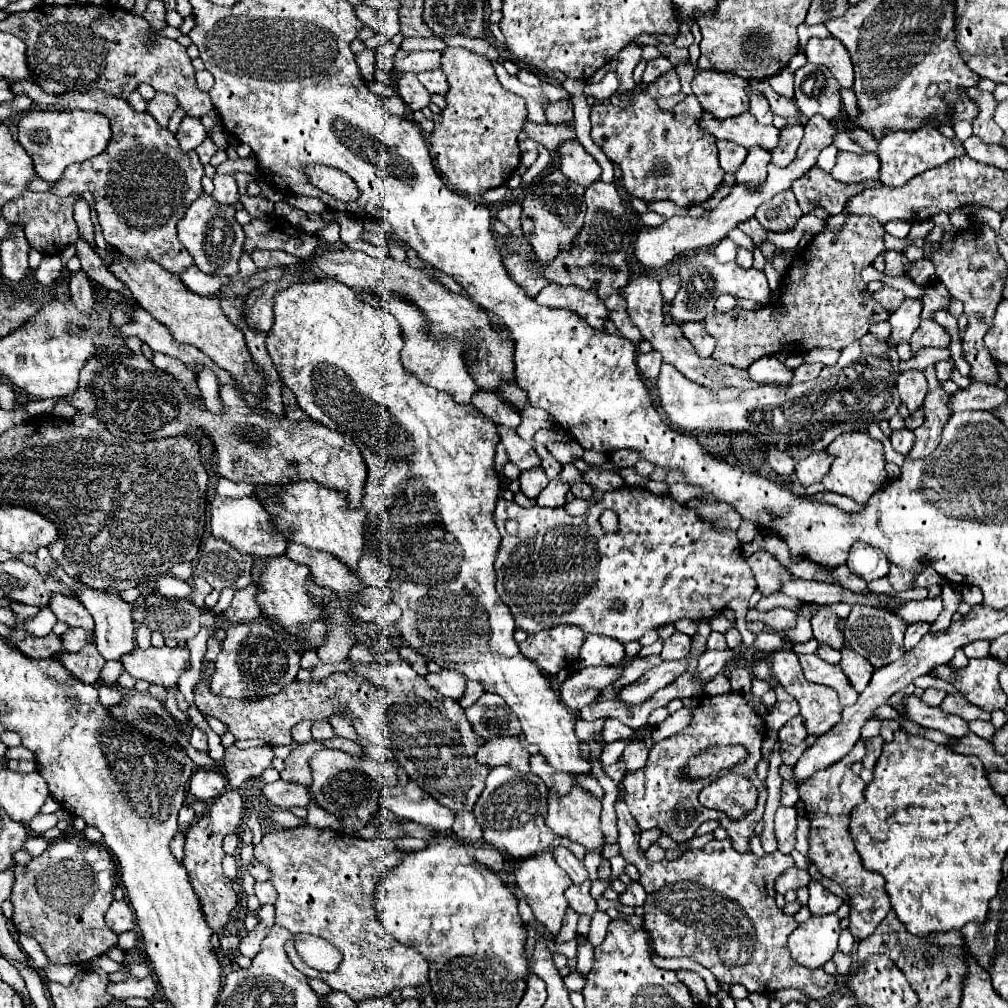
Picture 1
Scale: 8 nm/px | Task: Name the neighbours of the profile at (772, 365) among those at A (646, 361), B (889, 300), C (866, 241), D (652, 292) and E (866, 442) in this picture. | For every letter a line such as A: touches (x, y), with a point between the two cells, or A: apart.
A: apart
B: apart
C: touches (760, 357)
D: touches (750, 378)
E: apart

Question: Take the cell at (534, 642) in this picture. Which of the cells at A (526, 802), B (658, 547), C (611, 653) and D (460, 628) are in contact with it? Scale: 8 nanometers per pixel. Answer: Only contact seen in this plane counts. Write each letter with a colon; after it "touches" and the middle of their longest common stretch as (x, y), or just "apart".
A: apart
B: touches (559, 625)
C: touches (580, 648)
D: touches (532, 661)

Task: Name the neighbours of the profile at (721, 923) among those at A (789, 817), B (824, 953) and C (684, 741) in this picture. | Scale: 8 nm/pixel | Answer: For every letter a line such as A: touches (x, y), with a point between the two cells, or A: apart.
A: touches (783, 852)
B: touches (792, 957)
C: touches (632, 815)

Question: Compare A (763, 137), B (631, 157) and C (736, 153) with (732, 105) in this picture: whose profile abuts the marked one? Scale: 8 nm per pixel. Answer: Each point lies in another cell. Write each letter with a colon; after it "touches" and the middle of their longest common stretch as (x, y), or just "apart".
A: touches (726, 118)
B: touches (698, 101)
C: apart

